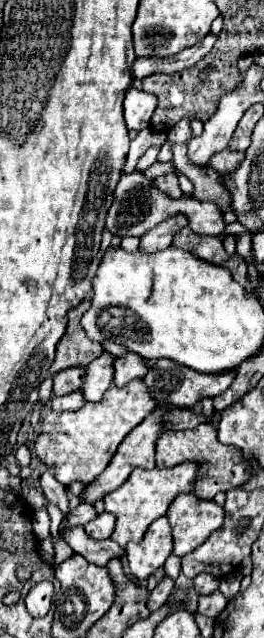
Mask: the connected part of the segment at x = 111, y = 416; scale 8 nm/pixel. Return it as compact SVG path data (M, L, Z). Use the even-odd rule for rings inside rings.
M133 380L129 386L111 386L97 404L85 404L77 412L49 412L43 416L41 434L35 440L33 454L45 464L57 482L69 486L71 482L91 484L111 462L117 446L141 420L155 410L149 390L143 380Z

